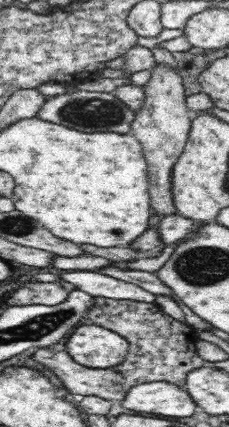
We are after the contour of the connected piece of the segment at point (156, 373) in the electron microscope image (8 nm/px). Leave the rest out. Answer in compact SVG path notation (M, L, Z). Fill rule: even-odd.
M95 297L93 307L84 317L87 318L87 324L106 327L128 341L127 358L121 364L104 369L87 368L73 362L67 351L54 352L45 347L32 355L35 362L51 368L67 386L67 390L77 394L79 399L95 396L111 402L122 402L131 387L146 382L167 382L183 388L187 374L193 372L193 369L210 366L209 362L198 355L198 332L186 323L174 320L156 304Z

